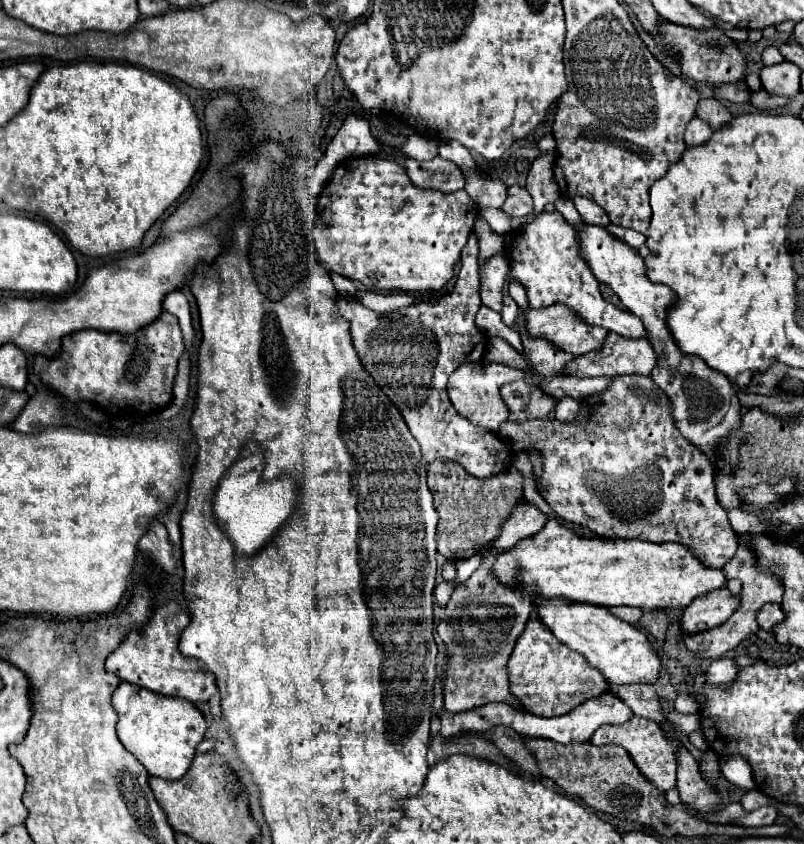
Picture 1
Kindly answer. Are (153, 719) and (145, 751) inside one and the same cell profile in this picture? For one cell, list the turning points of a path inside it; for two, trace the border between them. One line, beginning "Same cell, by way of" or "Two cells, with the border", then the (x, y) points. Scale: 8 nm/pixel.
Same cell, by way of (150, 735)

